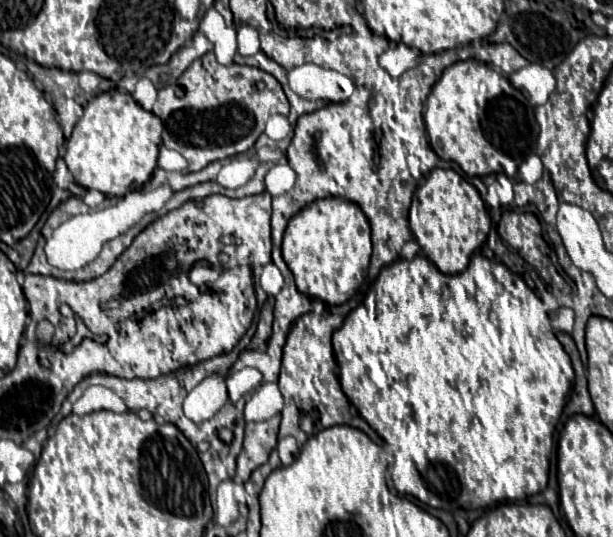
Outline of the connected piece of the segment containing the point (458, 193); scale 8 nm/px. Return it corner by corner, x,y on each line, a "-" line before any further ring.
434,170
414,192
410,206
410,228
422,252
438,266
440,272
460,274
466,270
472,252
486,242
490,216
478,190
456,170

